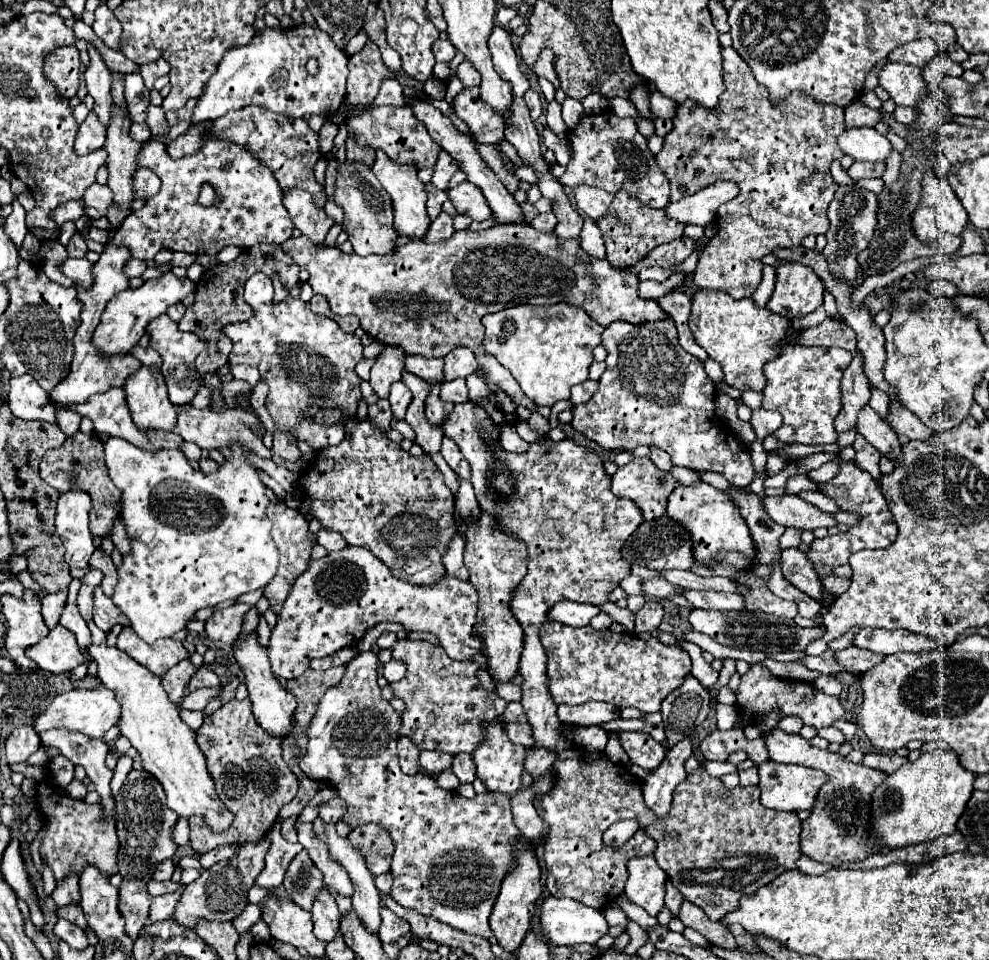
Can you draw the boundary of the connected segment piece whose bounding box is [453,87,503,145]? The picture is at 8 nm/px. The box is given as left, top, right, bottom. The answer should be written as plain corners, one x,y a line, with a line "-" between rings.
479,87
463,89
453,99
455,115
469,125
479,143
499,143
503,139
503,117
479,97

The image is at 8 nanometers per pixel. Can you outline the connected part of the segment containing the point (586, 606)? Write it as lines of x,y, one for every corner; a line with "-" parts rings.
561,601
553,611
549,611
549,619
571,625
571,627
587,627
589,621
601,613
597,605
591,603
577,603
577,601

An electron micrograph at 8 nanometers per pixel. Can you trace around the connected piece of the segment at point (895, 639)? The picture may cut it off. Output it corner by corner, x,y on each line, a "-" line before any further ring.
863,627
851,641
853,647
857,649
869,649
873,653
881,655
891,655
899,651
931,651
935,649
929,639
921,635
913,635
911,631
901,631
901,629
871,629

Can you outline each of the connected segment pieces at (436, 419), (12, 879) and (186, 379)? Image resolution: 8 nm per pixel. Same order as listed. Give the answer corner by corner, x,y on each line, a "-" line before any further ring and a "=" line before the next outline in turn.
439,383
431,385
431,393
429,393
429,399
427,399
427,421
431,425
435,425
437,429
443,429
443,423
447,421
447,417
451,415
455,405
441,401
439,395
437,395
437,387
439,387
=
15,837
11,839
9,847
7,847
5,853
3,853
1,871
3,871
5,881
11,885
11,889
13,889
21,899
25,899
25,903
27,903
29,909
31,909
31,921
33,921
33,925
41,931
43,925
45,925
45,917
43,917
43,911
41,911
41,907
39,907
39,895
37,895
35,885
33,885
31,879
29,879
27,865
25,865
25,859
23,859
23,855
21,855
21,843
19,843
19,839
15,839
=
153,319
147,325
147,335
149,335
149,347
153,347
163,357
161,373
169,389
169,399
173,403
191,403
201,383
201,375
197,375
195,371
195,357
205,349
205,339
201,339
197,333
179,331
177,323
171,319

